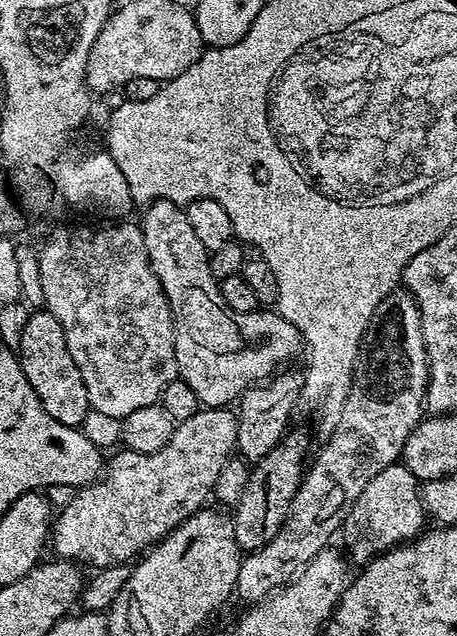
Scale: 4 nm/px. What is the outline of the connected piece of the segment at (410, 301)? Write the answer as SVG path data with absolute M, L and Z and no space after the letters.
M397 286L393 288L390 294L386 294L386 298L382 298L382 302L378 302L378 306L370 318L368 329L364 331L364 341L360 343L360 356L356 360L356 371L352 373L352 385L348 391L346 402L340 411L338 422L327 439L325 439L329 440L325 442L324 449L317 454L316 461L314 461L314 456L311 463L307 465L304 479L300 482L300 489L297 490L292 499L292 505L288 511L286 522L278 530L278 534L274 534L274 538L270 538L270 542L266 542L266 546L262 546L256 552L247 553L247 555L241 559L240 569L238 570L238 582L236 583L235 590L235 595L237 597L241 596L244 600L252 600L248 602L260 602L265 598L271 597L277 590L283 589L285 585L287 585L289 581L299 573L301 568L304 568L309 564L309 562L311 562L311 560L317 559L317 557L323 553L320 551L322 551L323 548L331 542L332 535L334 535L335 532L337 535L338 529L342 524L342 517L347 513L348 509L351 508L353 502L356 501L358 494L362 494L362 490L366 490L366 485L370 482L370 478L374 478L374 474L382 474L382 470L386 470L386 466L397 463L397 461L401 459L406 438L410 438L414 426L418 426L422 417L425 415L426 405L424 403L424 391L427 389L428 355L426 354L426 342L422 338L422 318L420 317L420 311L416 305L415 298L412 297L412 293L405 290L403 287Z

